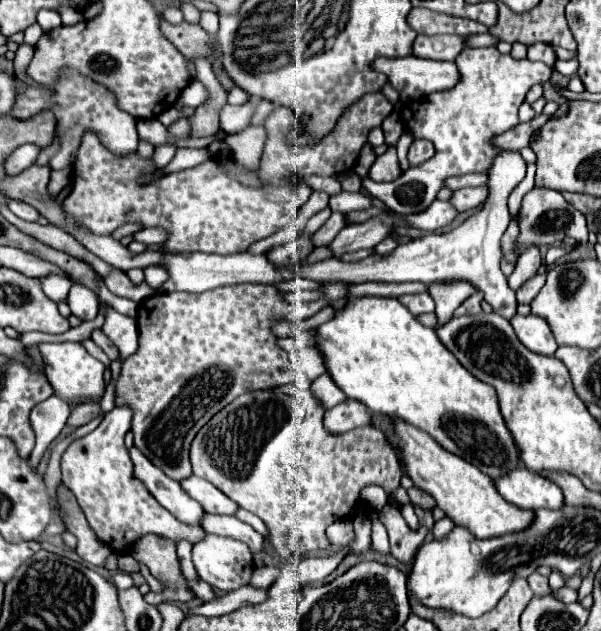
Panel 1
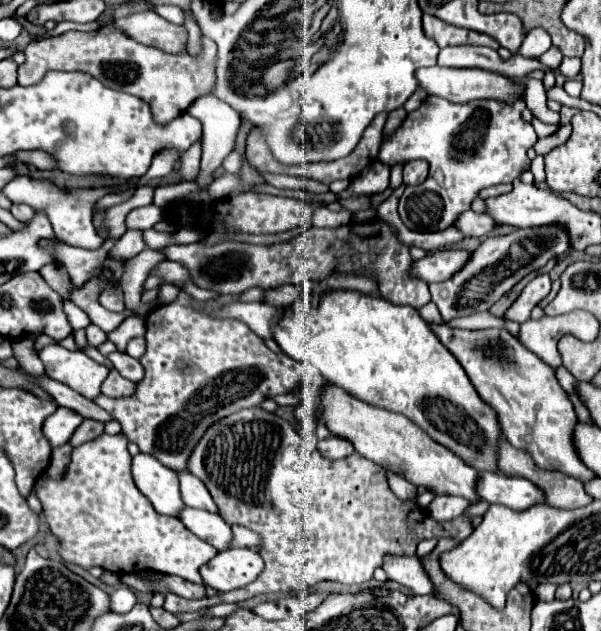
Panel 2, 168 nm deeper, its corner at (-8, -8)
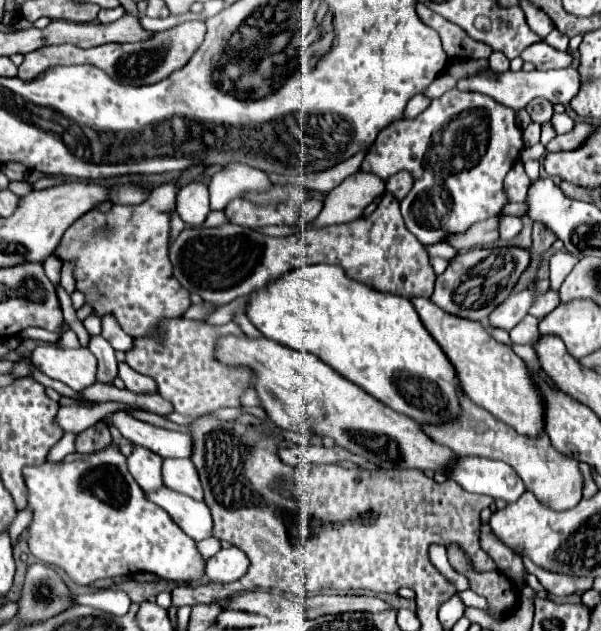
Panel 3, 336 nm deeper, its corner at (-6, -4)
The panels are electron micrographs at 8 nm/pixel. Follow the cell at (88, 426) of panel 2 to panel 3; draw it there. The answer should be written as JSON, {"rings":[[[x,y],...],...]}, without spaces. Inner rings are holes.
{"rings":[[[98,422],[98,424],[86,428],[86,432],[80,432],[76,436],[76,452],[90,454],[90,452],[102,450],[110,442],[112,442],[112,436],[110,436],[108,426],[104,422]]]}

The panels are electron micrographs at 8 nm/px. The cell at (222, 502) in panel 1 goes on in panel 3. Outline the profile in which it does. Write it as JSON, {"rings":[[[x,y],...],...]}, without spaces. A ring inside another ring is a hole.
{"rings":[[[166,458],[162,466],[164,484],[176,492],[182,492],[194,500],[204,500],[198,472],[190,458]]]}

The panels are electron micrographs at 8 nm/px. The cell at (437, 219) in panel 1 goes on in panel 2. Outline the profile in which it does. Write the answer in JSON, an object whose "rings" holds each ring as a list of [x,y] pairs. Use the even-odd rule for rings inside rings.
{"rings":[[[468,210],[464,212],[464,216],[460,216],[460,220],[456,220],[454,226],[458,226],[460,232],[464,232],[464,236],[482,238],[482,236],[488,236],[498,226],[498,222],[488,214],[476,214]]]}

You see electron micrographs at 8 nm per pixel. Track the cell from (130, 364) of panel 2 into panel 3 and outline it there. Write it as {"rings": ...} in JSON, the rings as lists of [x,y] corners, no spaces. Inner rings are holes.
{"rings":[[[126,362],[118,364],[118,376],[126,384],[126,388],[132,390],[132,392],[154,392],[156,390],[156,384],[150,376],[144,376],[144,374],[136,372]]]}

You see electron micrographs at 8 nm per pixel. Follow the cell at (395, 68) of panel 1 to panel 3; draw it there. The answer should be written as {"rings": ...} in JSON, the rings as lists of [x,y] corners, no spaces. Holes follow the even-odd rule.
{"rings":[[[484,68],[472,76],[466,76],[466,78],[460,78],[456,82],[456,88],[462,90],[462,92],[480,92],[480,94],[486,94],[490,98],[494,98],[496,102],[512,108],[512,110],[520,110],[524,108],[530,100],[542,96],[546,100],[550,100],[552,104],[560,102],[560,104],[568,104],[580,90],[580,74],[578,70],[574,68],[562,68],[562,70],[546,70],[546,72],[540,72],[540,70],[534,70],[534,72],[512,72],[512,70],[506,70],[506,72],[492,72],[490,68]]]}

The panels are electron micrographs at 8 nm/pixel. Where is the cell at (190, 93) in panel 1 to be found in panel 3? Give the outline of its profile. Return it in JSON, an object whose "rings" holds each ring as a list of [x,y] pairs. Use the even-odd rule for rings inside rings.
{"rings":[[[190,182],[176,196],[176,210],[186,224],[202,224],[210,212],[208,186],[204,182]]]}

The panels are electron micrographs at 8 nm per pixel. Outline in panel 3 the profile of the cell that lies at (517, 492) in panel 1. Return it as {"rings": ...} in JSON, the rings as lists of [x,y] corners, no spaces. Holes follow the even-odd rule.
{"rings":[[[478,456],[458,458],[458,462],[450,468],[448,478],[456,480],[466,492],[492,496],[494,500],[516,502],[526,492],[514,468],[504,462]]]}

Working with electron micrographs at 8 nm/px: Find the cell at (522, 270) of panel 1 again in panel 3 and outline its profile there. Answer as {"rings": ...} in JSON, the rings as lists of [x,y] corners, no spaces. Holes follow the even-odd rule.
{"rings":[[[536,280],[534,286],[530,286],[530,288],[522,290],[522,292],[518,292],[518,294],[514,294],[514,296],[510,296],[510,298],[506,298],[488,316],[490,324],[498,326],[498,328],[504,328],[504,330],[512,330],[528,314],[528,310],[532,308],[534,300],[538,296],[542,296],[542,294],[548,292],[548,286],[550,286],[548,280]]]}

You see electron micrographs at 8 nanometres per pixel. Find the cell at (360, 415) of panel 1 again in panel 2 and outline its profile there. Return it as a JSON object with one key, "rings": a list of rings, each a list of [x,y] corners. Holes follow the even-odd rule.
{"rings":[[[328,436],[326,440],[318,440],[318,452],[324,458],[340,460],[340,458],[350,456],[354,452],[354,448],[352,448],[352,444],[348,444],[348,440],[340,440],[338,436]]]}

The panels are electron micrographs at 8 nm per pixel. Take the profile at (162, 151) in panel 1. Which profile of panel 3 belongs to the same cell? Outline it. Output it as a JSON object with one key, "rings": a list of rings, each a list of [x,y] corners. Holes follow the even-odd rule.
{"rings":[[[64,262],[62,276],[60,276],[60,284],[66,288],[68,294],[72,294],[74,288],[76,288],[76,280],[74,280],[74,274],[72,272],[74,272],[74,264],[72,262]]]}

